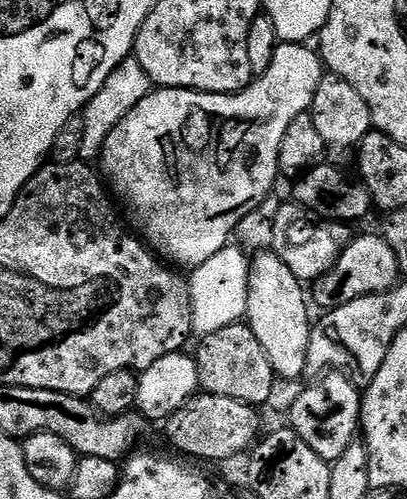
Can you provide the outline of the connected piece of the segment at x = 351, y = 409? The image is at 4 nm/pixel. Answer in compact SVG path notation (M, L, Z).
M328 372L320 375L316 380L319 380L316 384L311 384L308 388L304 387L300 391L289 415L289 426L299 435L301 442L305 442L305 446L309 446L309 450L313 450L313 454L317 454L323 460L333 462L337 458L341 458L341 454L345 454L345 450L349 450L349 446L356 443L357 437L360 435L359 415L363 397L360 385L354 384L340 372Z

